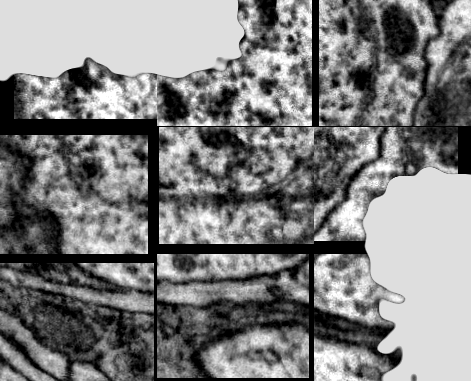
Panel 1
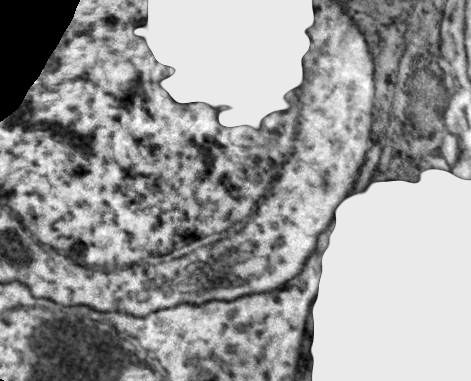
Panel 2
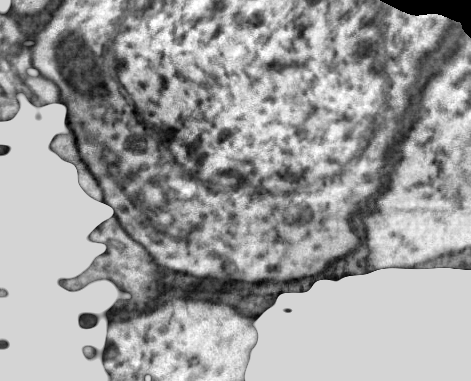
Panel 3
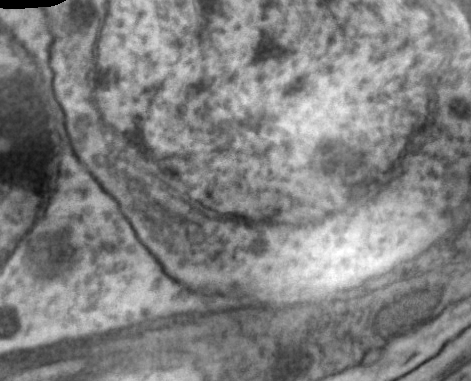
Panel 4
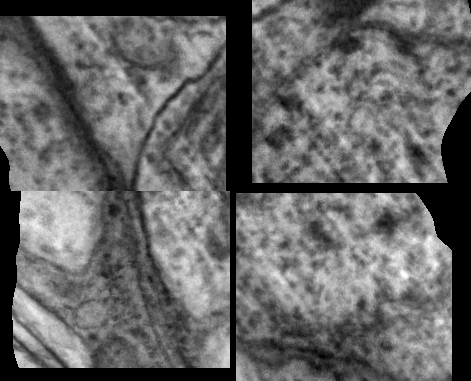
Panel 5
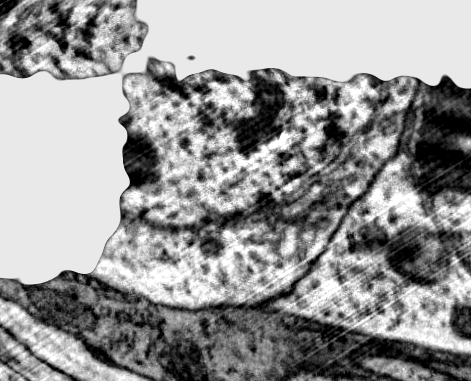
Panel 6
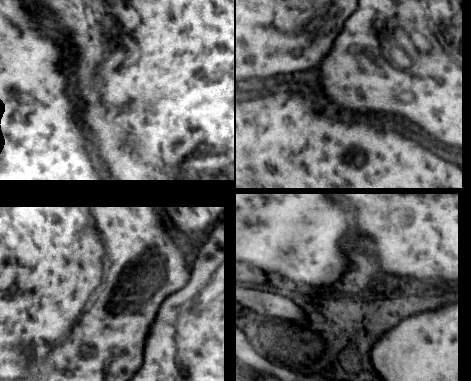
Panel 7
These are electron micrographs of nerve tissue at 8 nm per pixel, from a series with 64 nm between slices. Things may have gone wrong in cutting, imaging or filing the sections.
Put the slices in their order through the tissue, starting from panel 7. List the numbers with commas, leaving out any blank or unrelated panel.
7, 3, 5, 1, 2, 4, 6

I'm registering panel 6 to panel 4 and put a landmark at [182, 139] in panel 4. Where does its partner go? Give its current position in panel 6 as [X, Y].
[288, 139]

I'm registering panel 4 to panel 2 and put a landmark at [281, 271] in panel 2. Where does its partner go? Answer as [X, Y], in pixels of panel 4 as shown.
[187, 269]

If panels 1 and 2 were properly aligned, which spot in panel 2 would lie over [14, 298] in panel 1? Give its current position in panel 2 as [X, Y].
[426, 47]

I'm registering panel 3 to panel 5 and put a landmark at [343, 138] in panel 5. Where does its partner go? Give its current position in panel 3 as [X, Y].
[211, 92]

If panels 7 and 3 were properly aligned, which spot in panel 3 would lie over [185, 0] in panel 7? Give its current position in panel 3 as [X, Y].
[283, 11]

